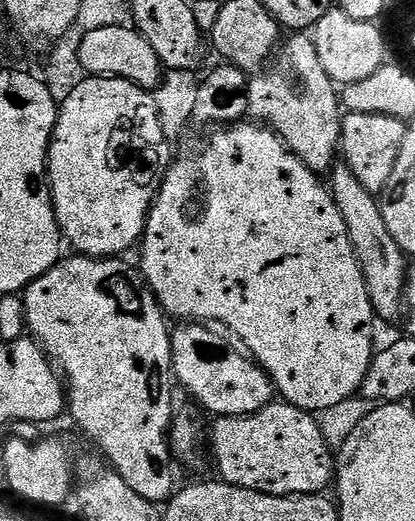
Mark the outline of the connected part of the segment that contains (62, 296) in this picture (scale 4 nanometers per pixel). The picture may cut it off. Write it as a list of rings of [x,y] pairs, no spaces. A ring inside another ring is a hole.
[[[80,254],[66,255],[58,260],[57,265],[47,274],[43,274],[36,282],[25,289],[23,293],[25,323],[32,339],[44,348],[46,356],[60,369],[67,381],[68,415],[73,415],[74,422],[85,431],[86,438],[94,440],[97,443],[98,450],[105,452],[106,458],[104,457],[104,459],[121,475],[123,482],[127,482],[127,486],[131,486],[131,490],[135,490],[135,494],[143,494],[143,498],[154,502],[165,502],[175,492],[175,487],[173,488],[175,457],[169,442],[169,428],[173,425],[173,409],[175,407],[175,399],[173,400],[175,377],[173,375],[173,355],[171,354],[171,346],[173,345],[171,328],[170,325],[165,325],[165,320],[167,321],[166,313],[163,311],[157,297],[153,295],[153,291],[149,289],[149,283],[141,275],[140,267],[133,265],[132,268],[127,261],[128,259],[125,258],[94,258]]]

